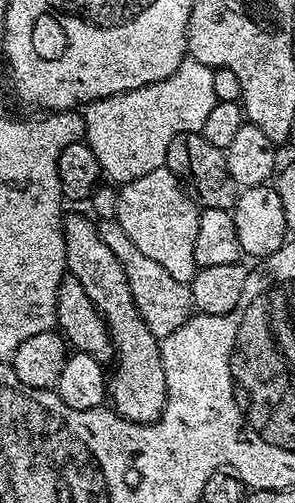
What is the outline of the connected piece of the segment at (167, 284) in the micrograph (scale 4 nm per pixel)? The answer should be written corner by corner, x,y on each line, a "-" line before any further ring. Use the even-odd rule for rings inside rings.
116,219
102,220
97,225
97,230
103,243
107,243
107,247
111,247
111,251
115,251
115,259
119,259
119,263
123,263
123,271
127,271
127,283
131,283
131,295
135,299
135,307
139,311
143,323
151,331
151,335
163,339
167,335
179,331
179,327
183,327
183,323
187,323
195,313
189,286
179,283
179,279
174,279
163,267
159,267
159,263
155,263
155,259
143,255
143,251
139,251
139,247
135,247
135,243
131,243
127,231
123,231
123,227
119,227

